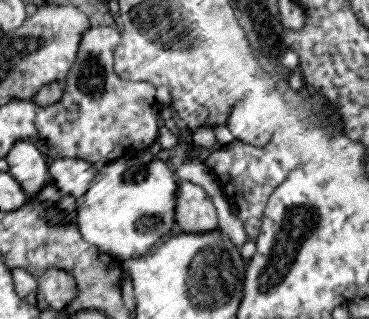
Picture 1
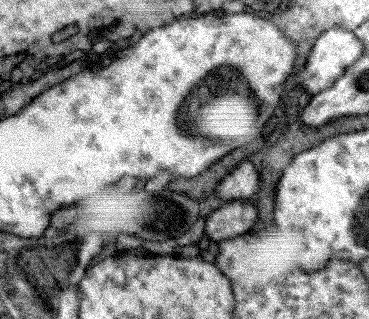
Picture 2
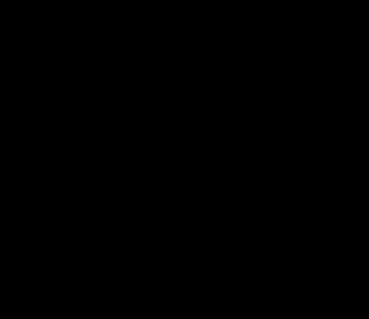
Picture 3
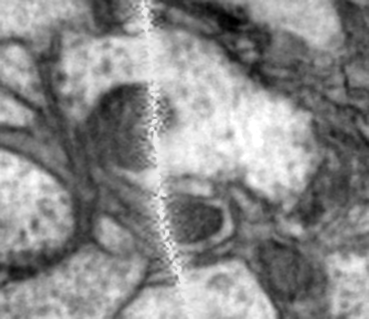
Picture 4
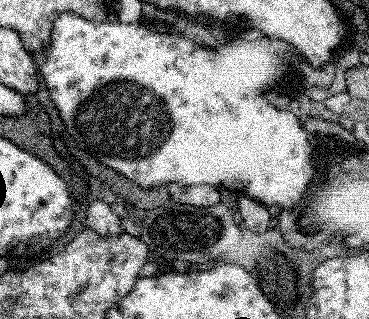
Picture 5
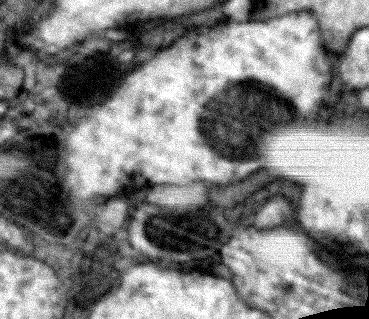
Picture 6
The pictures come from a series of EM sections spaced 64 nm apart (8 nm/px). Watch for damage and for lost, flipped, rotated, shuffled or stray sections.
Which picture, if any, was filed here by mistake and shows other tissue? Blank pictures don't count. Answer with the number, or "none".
1

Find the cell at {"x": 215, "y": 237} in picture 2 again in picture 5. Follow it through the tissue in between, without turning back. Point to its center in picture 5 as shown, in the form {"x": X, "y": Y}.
{"x": 100, "y": 218}

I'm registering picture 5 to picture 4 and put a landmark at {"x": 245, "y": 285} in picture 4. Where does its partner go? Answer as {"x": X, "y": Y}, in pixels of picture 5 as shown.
{"x": 247, "y": 294}

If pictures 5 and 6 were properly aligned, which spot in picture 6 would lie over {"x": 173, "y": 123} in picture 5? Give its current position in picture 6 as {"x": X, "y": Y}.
{"x": 195, "y": 123}

